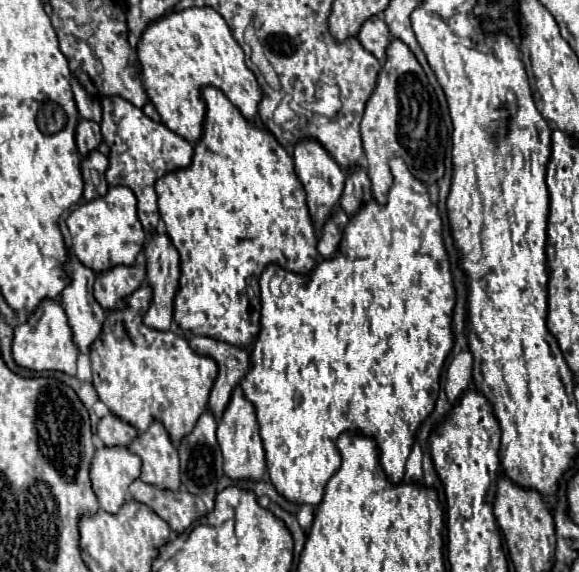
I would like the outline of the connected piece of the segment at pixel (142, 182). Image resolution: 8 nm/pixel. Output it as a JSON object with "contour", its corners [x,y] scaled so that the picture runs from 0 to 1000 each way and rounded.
{"contour":[[[181,170],[174,233],[178,247],[188,253],[188,292],[181,299],[181,313],[188,323],[216,323],[237,344],[237,379],[250,400],[271,404],[275,365],[271,365],[271,337],[264,334],[264,320],[285,306],[285,299],[302,299],[306,292],[323,292],[333,274],[333,250],[299,233],[288,219],[257,208],[240,187],[209,170]]]}

